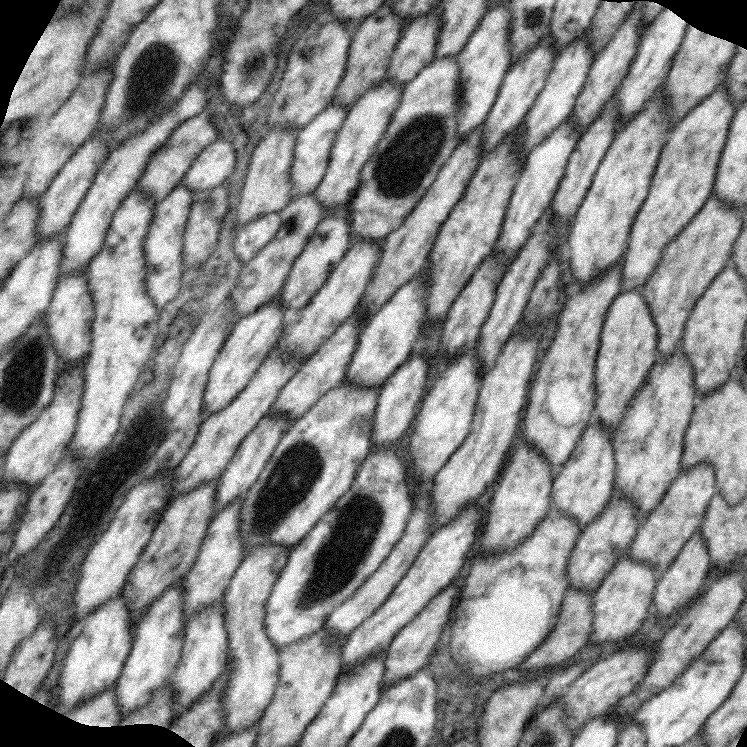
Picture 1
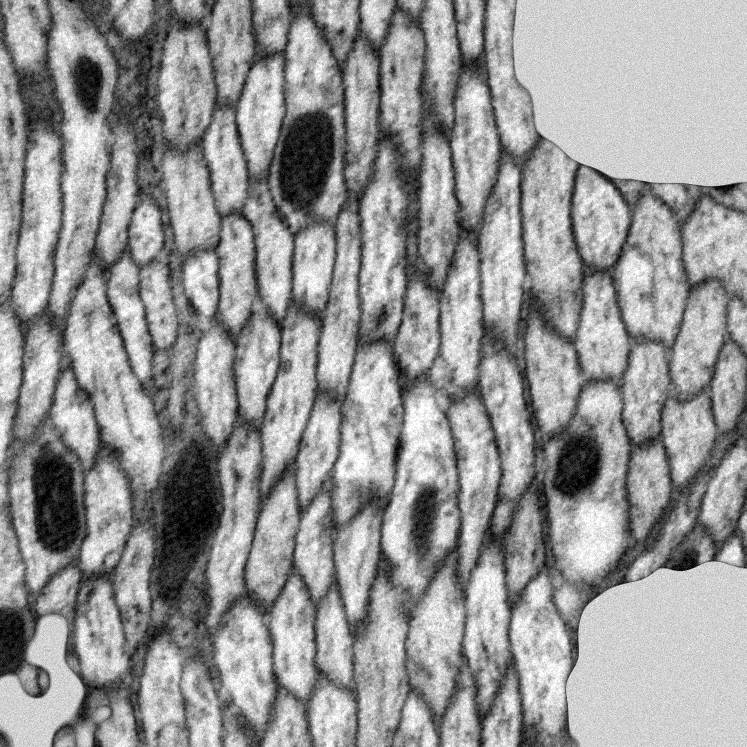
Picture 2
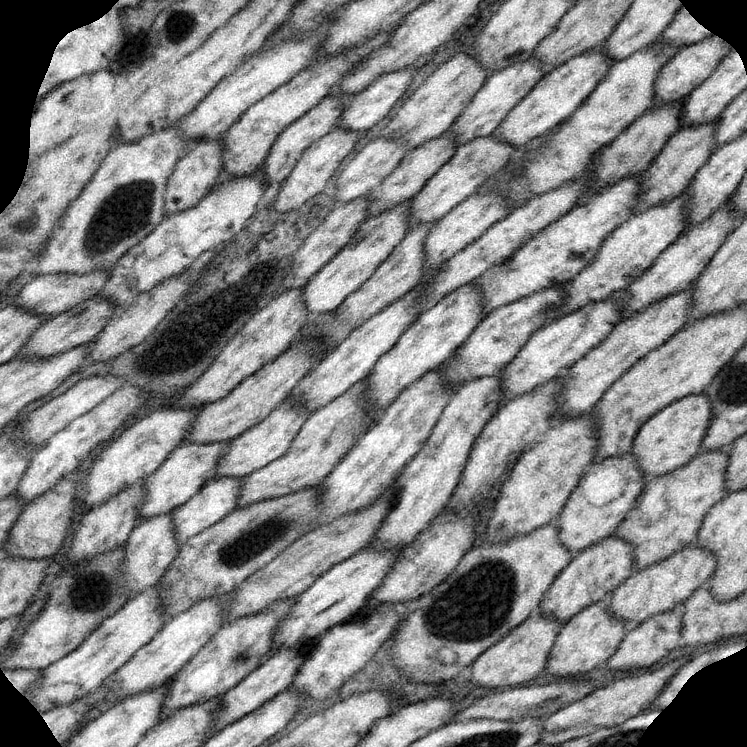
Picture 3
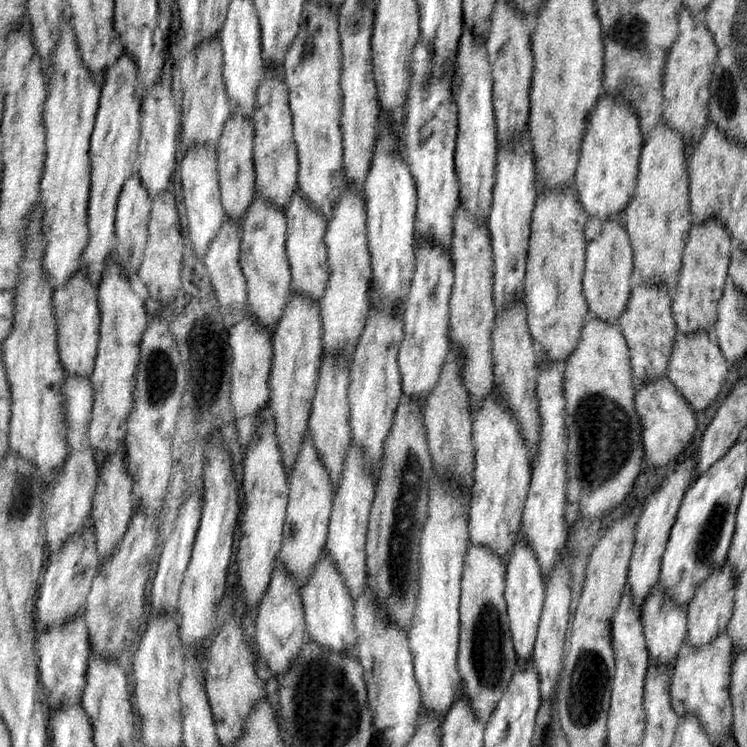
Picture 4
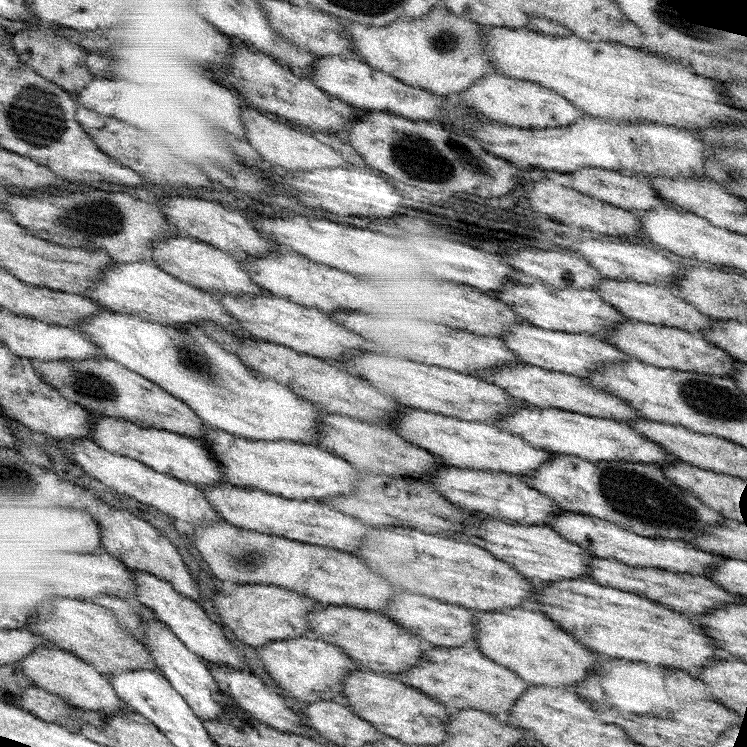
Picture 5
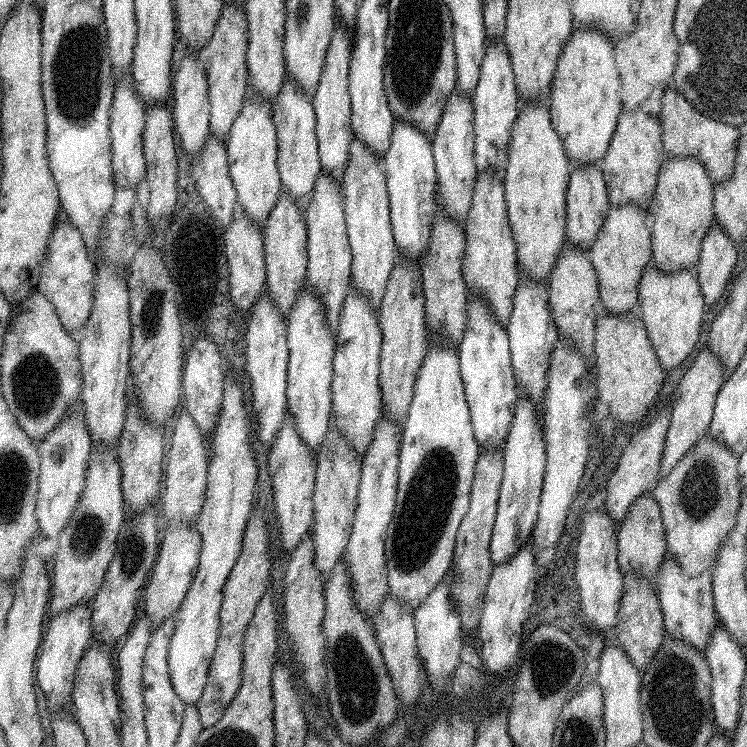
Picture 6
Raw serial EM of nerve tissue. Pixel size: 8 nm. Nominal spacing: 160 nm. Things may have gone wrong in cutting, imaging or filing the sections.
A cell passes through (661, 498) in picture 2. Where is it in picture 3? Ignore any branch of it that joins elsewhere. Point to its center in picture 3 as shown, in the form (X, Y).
(524, 656)

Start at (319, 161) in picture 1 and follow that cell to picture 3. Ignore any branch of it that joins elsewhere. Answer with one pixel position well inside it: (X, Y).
(502, 93)

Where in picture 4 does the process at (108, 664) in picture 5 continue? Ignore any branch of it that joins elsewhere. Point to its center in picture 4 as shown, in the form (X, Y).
(711, 611)

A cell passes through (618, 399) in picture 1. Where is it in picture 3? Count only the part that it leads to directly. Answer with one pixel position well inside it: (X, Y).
(672, 438)

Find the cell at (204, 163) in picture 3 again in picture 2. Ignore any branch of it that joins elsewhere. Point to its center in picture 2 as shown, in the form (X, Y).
(74, 414)

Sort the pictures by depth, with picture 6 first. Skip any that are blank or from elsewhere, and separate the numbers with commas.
6, 5, 4, 3, 2, 1

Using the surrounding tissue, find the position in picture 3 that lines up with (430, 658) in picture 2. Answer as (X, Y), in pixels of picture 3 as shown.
(220, 622)

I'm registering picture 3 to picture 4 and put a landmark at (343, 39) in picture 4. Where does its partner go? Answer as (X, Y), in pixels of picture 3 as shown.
(606, 139)

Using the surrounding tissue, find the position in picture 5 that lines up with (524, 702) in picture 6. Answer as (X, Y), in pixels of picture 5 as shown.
(8, 417)

